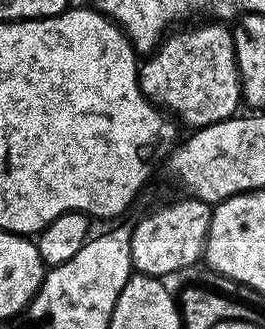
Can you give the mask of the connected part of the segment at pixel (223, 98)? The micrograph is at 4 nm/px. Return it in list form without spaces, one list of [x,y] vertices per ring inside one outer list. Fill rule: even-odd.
[[[221,23],[205,24],[209,25],[170,32],[152,54],[140,62],[137,71],[137,82],[145,100],[166,114],[174,113],[169,115],[190,125],[193,131],[234,116],[243,105],[232,32]]]

